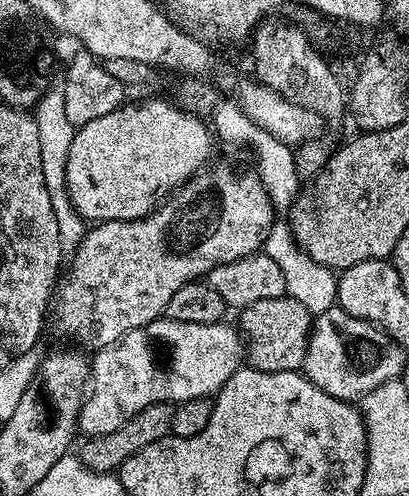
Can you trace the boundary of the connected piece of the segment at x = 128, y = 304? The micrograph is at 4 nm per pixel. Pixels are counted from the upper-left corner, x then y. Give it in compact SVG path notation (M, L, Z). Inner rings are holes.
M212 166L198 170L147 216L98 222L86 229L80 242L72 247L73 259L68 259L55 287L51 322L63 337L74 338L78 347L89 352L111 346L124 334L162 317L171 296L183 284L204 279L217 266L251 256L264 247L261 245L268 240L275 217L264 184L256 173L236 174L229 166Z

